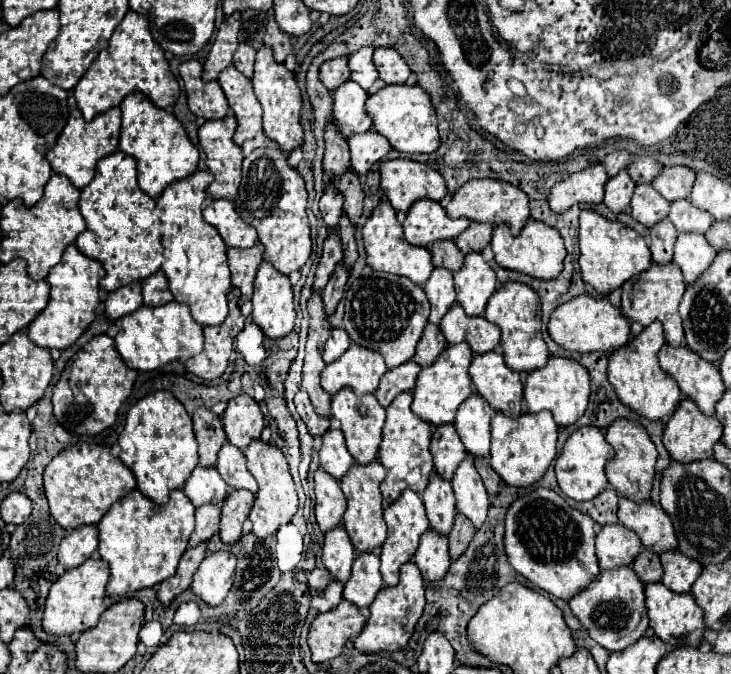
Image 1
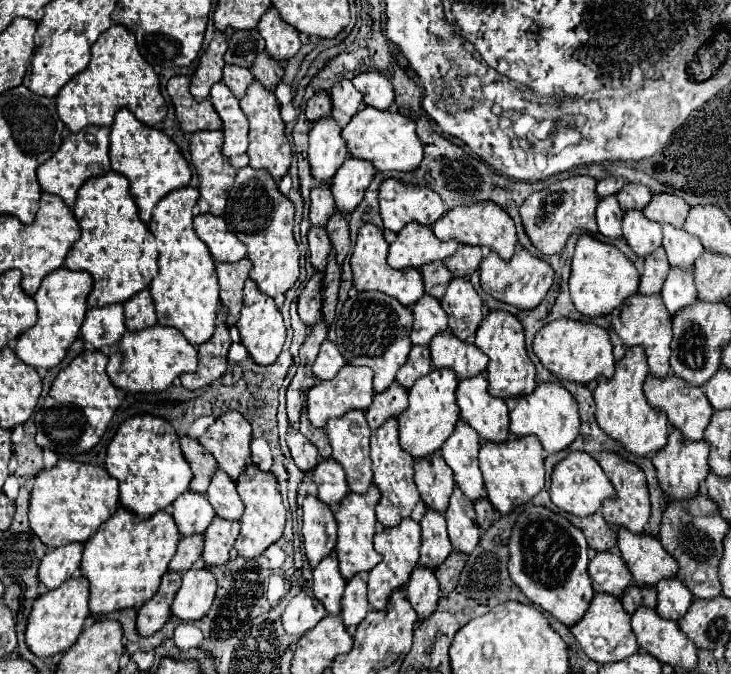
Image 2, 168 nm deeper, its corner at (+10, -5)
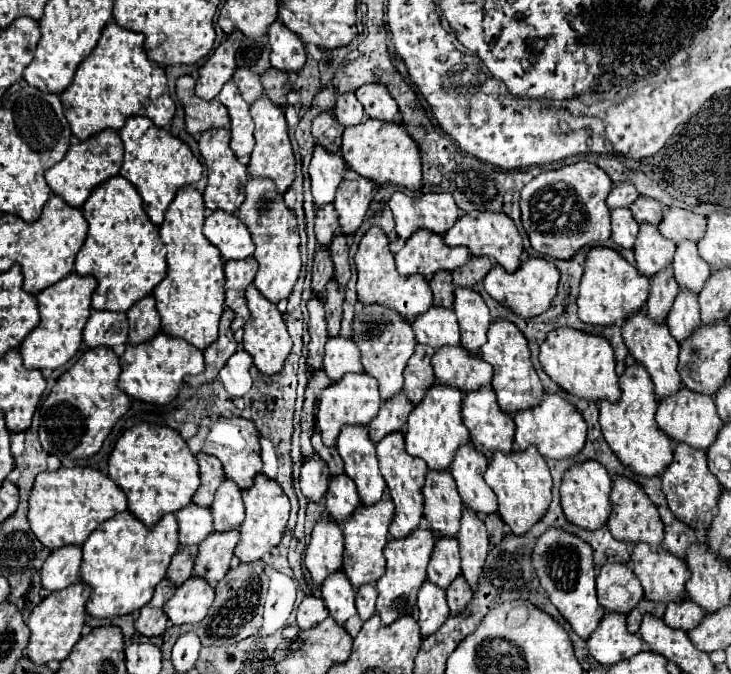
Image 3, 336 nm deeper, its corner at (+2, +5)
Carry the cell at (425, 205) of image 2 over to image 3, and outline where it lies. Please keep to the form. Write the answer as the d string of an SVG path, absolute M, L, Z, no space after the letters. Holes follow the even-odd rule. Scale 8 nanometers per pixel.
M394 192L390 198L390 210L394 212L396 232L408 238L418 228L428 228L436 234L444 234L460 214L464 214L450 192L428 192L424 196L412 198L402 192Z

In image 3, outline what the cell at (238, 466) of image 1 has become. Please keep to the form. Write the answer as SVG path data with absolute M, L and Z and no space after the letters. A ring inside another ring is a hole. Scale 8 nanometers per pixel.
M224 478L214 502L212 502L212 514L214 514L214 530L230 530L238 528L244 520L244 504L240 498L240 488L234 484L234 480Z

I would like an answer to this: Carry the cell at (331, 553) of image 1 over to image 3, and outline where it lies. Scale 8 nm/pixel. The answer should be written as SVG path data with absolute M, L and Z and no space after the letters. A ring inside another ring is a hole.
M344 570L332 572L326 578L326 582L322 584L322 598L326 602L326 608L328 608L330 616L342 626L350 616L356 614L354 596L356 596L356 590L352 588Z

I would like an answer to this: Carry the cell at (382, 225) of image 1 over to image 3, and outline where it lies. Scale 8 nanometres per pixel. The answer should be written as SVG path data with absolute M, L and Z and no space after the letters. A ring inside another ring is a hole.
M372 226L362 236L360 246L356 250L356 256L354 256L354 262L356 262L356 270L358 270L356 290L358 290L358 298L364 304L368 304L368 302L390 304L390 308L394 308L396 312L402 312L402 316L406 316L408 320L414 320L418 314L422 314L422 312L426 312L426 308L430 308L432 290L428 286L428 280L424 276L398 274L398 270L394 266L394 254L390 252L388 238L382 232L382 228Z

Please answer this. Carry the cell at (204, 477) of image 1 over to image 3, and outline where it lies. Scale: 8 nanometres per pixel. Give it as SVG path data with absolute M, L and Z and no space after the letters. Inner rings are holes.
M188 504L182 510L176 512L176 520L180 526L180 544L200 544L212 530L212 508L198 506L198 504Z

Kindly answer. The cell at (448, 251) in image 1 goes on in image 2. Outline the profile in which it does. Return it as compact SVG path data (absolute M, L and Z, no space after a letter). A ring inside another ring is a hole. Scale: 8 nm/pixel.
M430 262L430 264L422 266L420 274L422 274L424 286L426 286L426 294L436 298L436 300L442 300L442 296L446 292L446 286L452 280L452 276L446 270L446 266L442 262Z

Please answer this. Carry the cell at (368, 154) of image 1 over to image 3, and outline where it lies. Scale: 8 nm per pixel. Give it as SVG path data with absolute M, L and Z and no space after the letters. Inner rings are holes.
M352 168L346 170L342 184L338 186L334 206L340 216L340 232L342 234L354 234L358 226L364 220L364 214L368 210L368 204L374 196L376 182L368 180L366 176L360 176Z

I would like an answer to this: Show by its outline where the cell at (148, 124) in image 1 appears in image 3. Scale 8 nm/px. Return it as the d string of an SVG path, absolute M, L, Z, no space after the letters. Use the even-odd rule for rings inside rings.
M130 116L120 130L124 142L124 162L120 174L130 180L144 200L144 210L152 224L160 226L164 220L164 210L168 208L174 192L186 184L196 184L202 174L202 164L192 154L186 142L172 136L168 130L158 128L146 116Z

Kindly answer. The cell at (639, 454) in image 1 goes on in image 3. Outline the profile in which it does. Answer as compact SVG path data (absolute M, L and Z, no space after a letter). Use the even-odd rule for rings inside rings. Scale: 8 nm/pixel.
M614 476L612 482L612 512L608 516L608 530L616 540L624 540L624 542L646 542L650 544L654 550L662 544L662 534L664 534L664 524L658 516L658 510L654 506L654 502L650 500L650 496L644 492L644 488L634 482L628 476Z

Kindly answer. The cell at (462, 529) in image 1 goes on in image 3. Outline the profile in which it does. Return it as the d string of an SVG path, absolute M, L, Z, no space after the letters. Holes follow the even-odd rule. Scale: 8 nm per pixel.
M460 574L460 576L456 576L456 578L452 580L452 584L448 586L446 596L448 596L450 614L458 614L458 612L462 612L462 608L466 608L466 604L470 602L472 588L470 588L470 584L466 582L466 578Z

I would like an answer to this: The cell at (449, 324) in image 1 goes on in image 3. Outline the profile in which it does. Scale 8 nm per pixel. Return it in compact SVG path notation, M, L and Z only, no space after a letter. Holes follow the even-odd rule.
M442 346L432 358L432 366L438 382L458 384L458 388L470 392L492 380L492 366L478 354L470 354L462 346Z

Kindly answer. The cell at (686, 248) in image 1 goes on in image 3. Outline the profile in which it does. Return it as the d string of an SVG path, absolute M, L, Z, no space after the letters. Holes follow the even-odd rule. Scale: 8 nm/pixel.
M680 288L672 310L666 318L666 324L670 328L670 334L682 342L686 336L690 336L690 332L694 332L694 328L700 324L700 308L698 308L698 294L688 290L688 288Z

